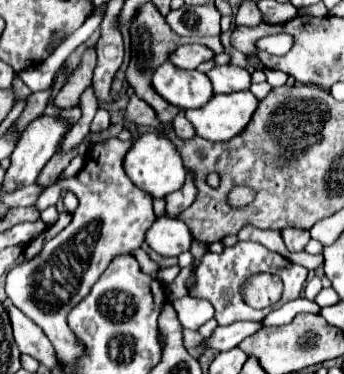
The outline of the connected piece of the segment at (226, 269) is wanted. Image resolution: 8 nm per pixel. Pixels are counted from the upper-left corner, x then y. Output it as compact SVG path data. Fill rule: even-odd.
M236 242L234 246L224 248L220 254L208 252L202 258L202 264L196 268L196 286L194 286L192 294L198 296L198 298L208 300L214 306L214 310L216 310L216 316L214 316L214 318L218 318L216 322L222 320L220 324L224 324L224 326L228 326L228 324L232 324L236 320L256 320L256 322L260 322L260 320L266 318L266 314L270 310L268 308L266 310L252 310L252 308L248 308L248 304L244 304L242 294L240 294L242 282L248 280L256 272L270 272L270 274L278 274L282 278L284 294L282 294L280 302L276 304L276 308L282 306L284 302L290 302L290 300L298 298L300 292L302 292L302 286L306 282L306 276L308 276L308 270L304 266L292 264L290 260L280 256L278 252L272 252L272 250L268 250L266 246L262 246L258 242ZM288 276L290 278L298 278L298 282L296 284L288 282Z

